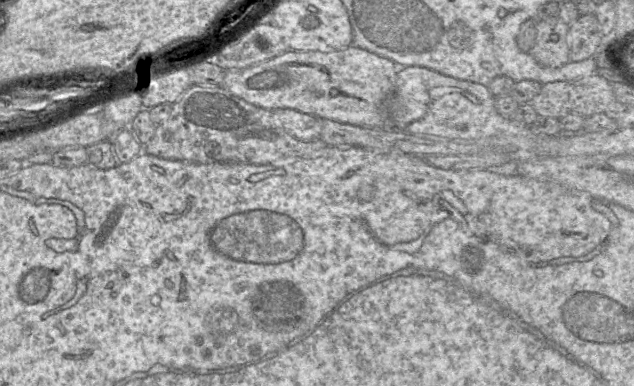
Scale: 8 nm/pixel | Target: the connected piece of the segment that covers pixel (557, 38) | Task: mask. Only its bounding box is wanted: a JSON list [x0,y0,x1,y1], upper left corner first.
[529,16,570,67]

